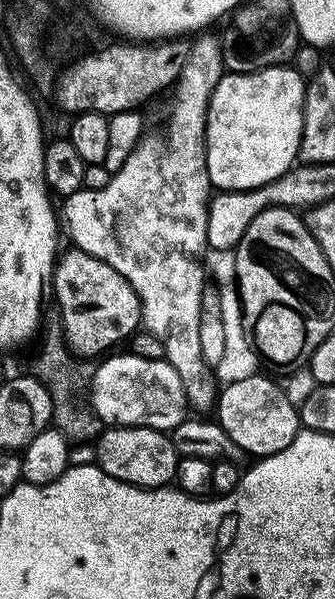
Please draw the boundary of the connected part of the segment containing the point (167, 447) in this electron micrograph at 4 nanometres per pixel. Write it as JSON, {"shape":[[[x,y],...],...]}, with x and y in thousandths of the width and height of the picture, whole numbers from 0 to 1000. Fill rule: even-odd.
{"shape":[[[325,710],[284,733],[284,773],[331,796],[406,813],[490,813],[528,796],[534,758],[496,721],[448,713],[355,713]]]}

